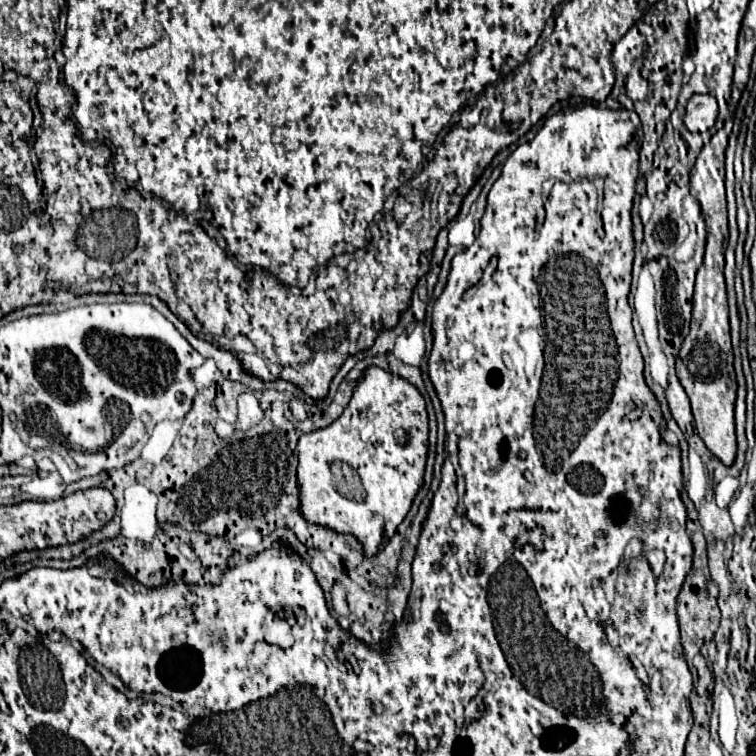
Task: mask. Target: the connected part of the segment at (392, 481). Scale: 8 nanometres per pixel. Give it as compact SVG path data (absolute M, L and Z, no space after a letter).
M369 367L357 381L353 399L349 401L343 415L329 427L305 433L299 439L299 467L297 467L297 489L299 489L299 513L307 523L327 527L335 533L353 535L363 547L365 557L375 557L395 535L411 509L411 503L423 487L425 463L429 447L429 417L425 401L415 385L399 375Z

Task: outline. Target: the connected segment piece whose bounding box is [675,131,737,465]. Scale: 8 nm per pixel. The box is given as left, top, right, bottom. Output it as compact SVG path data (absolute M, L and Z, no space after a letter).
M717 131L711 141L703 147L699 153L693 171L691 171L691 195L699 203L702 213L705 215L707 225L707 240L703 265L697 271L695 281L695 295L693 295L693 319L691 319L691 331L677 355L677 377L685 389L685 393L691 399L693 415L695 415L695 429L701 435L707 449L717 455L725 465L731 465L737 454L737 442L735 434L735 421L733 421L733 407L735 407L737 393L737 379L733 371L733 351L731 351L731 335L729 335L729 305L727 305L727 289L724 277L725 249L727 249L727 199L725 199L725 153L709 153L709 145L719 145L719 141L725 141L725 133Z

